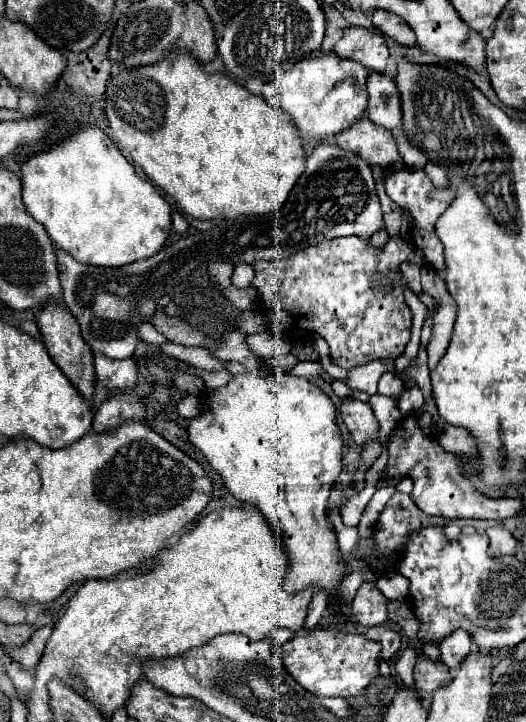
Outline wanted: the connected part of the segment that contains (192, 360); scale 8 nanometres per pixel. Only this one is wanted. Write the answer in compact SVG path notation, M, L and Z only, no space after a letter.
M166 342L160 348L166 356L172 356L176 360L184 360L184 362L196 366L196 368L206 370L206 372L214 372L214 370L224 368L224 364L220 360L216 360L206 348L186 348L186 346L172 344L172 342Z

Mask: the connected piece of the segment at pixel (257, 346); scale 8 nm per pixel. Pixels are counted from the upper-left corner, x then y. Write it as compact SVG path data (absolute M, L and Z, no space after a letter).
M252 334L248 336L248 346L260 358L276 358L290 352L290 340L272 334Z

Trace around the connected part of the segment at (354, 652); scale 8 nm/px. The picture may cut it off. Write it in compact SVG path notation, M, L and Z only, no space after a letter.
M314 628L308 636L294 636L274 652L282 660L292 678L316 696L352 698L364 692L364 686L378 672L380 642L368 640L364 634L350 634L340 628Z

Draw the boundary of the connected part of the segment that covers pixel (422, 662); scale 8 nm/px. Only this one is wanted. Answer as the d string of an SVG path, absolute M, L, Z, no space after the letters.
M418 654L416 664L414 664L414 680L418 686L418 692L424 700L432 698L432 692L440 686L446 686L450 676L450 668L444 666L442 660L430 660L424 654Z

